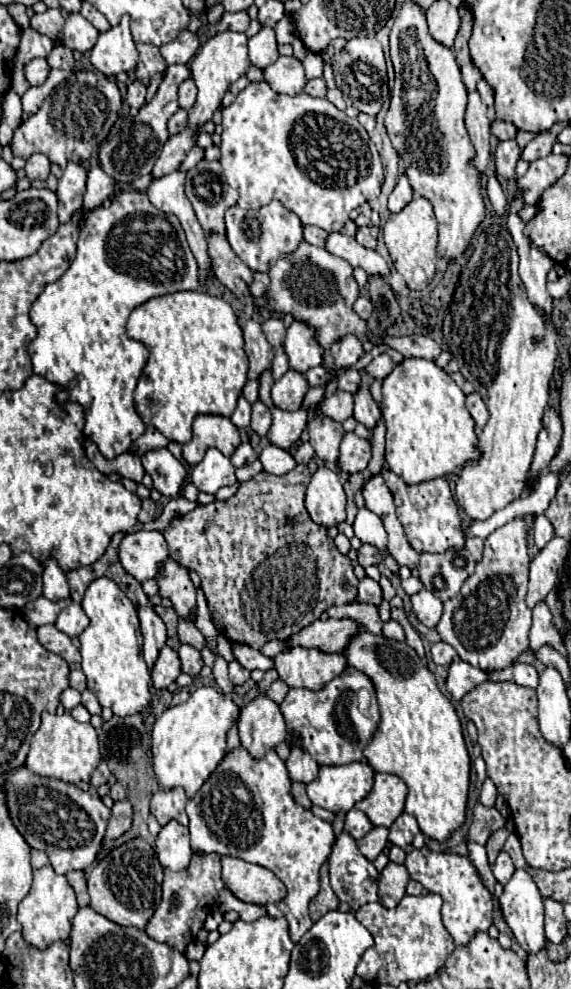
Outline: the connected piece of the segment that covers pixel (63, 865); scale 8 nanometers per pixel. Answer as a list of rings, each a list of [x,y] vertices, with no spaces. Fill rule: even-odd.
[[[20,767],[6,783],[6,805],[20,835],[32,849],[40,849],[48,855],[56,873],[64,875],[74,869],[86,869],[96,861],[96,851],[110,817],[110,809],[100,797],[84,793],[72,783],[38,777],[26,767]]]

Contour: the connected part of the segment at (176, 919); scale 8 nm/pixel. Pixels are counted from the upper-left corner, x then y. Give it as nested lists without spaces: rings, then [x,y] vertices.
[[[194,853],[190,865],[184,871],[164,869],[162,901],[146,925],[146,933],[152,939],[160,943],[168,943],[170,947],[182,953],[186,951],[188,943],[194,939],[194,933],[202,929],[204,919],[210,913],[210,907],[214,905],[220,889],[224,887],[222,875],[220,875],[220,859],[222,857],[216,853],[210,853],[210,855]]]

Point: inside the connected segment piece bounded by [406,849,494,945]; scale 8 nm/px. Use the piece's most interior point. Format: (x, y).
(467, 909)

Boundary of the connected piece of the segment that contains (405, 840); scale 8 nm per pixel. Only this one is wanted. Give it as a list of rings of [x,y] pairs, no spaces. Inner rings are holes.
[[[402,813],[402,815],[392,823],[388,841],[390,841],[392,845],[406,847],[406,845],[412,843],[412,839],[414,839],[414,835],[416,835],[418,831],[420,831],[420,829],[418,829],[416,817],[412,817],[412,815],[408,815],[408,813]]]

